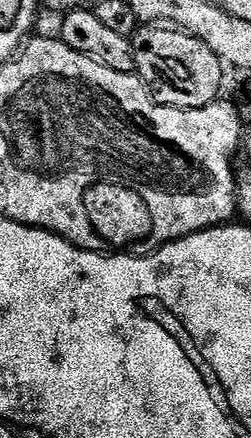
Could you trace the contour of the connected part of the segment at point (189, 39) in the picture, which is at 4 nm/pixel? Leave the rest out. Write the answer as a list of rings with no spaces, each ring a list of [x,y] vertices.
[[[147,25],[131,39],[135,71],[152,95],[169,107],[207,107],[220,98],[224,64],[201,40],[167,25]]]

